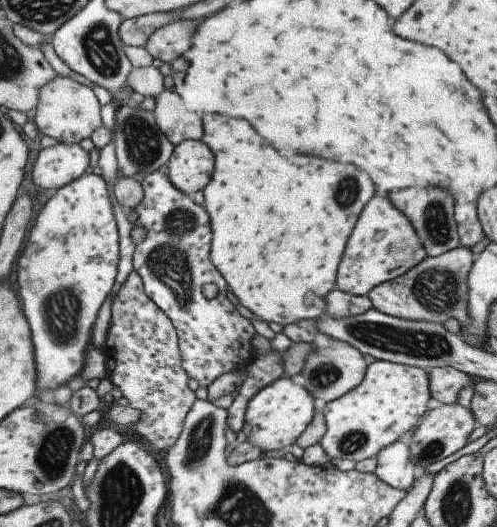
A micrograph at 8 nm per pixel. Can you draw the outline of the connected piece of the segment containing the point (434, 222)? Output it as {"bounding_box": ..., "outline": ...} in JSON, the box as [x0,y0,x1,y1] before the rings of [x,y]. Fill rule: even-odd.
{"bounding_box":[387,187,460,257],"outline":[[[414,187],[414,191],[390,191],[387,198],[410,221],[410,225],[416,231],[416,235],[424,247],[424,253],[428,257],[439,256],[460,247],[453,216],[453,201],[452,197],[448,195],[448,191],[444,191],[440,187],[422,187],[422,191],[418,191]]]}

